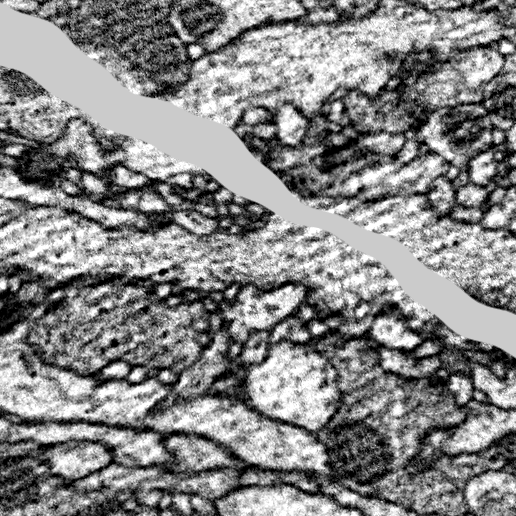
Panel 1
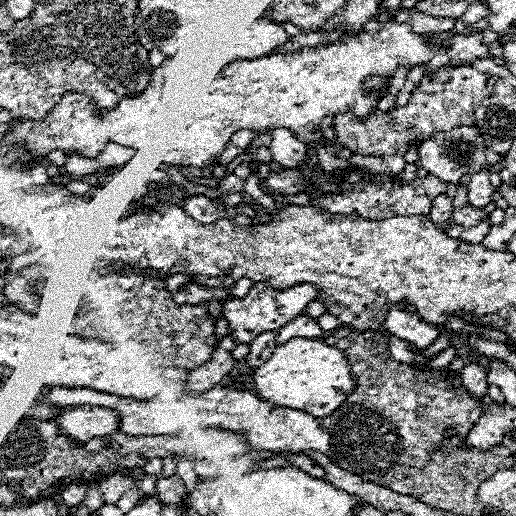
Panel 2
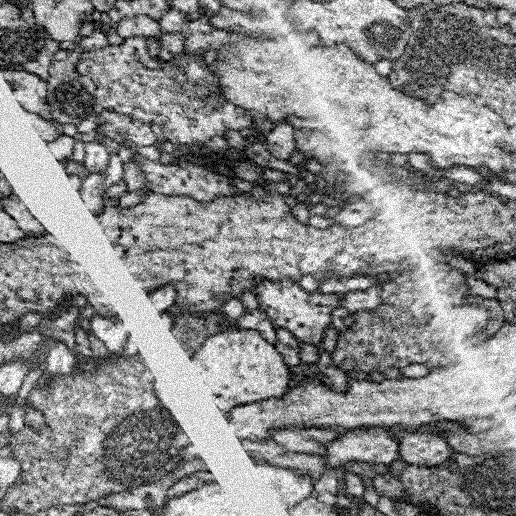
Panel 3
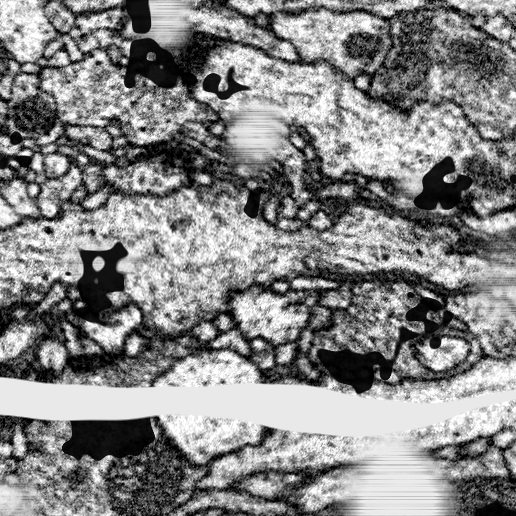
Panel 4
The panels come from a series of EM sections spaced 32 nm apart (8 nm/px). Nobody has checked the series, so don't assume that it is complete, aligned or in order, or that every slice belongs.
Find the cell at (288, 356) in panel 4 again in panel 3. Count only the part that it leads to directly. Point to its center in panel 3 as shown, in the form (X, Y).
(309, 354)

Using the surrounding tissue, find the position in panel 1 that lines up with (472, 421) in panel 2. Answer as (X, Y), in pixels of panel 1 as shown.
(459, 424)

